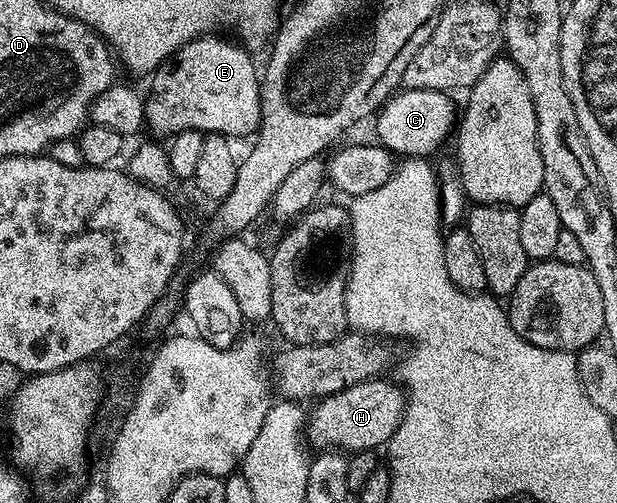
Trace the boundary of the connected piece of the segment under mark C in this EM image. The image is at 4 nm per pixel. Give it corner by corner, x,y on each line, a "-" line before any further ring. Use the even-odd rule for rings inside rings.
403,89
391,96
374,116
378,146
396,157
431,157
447,134
457,127
457,107
452,96
433,89
-
379,138
379,139
378,139

